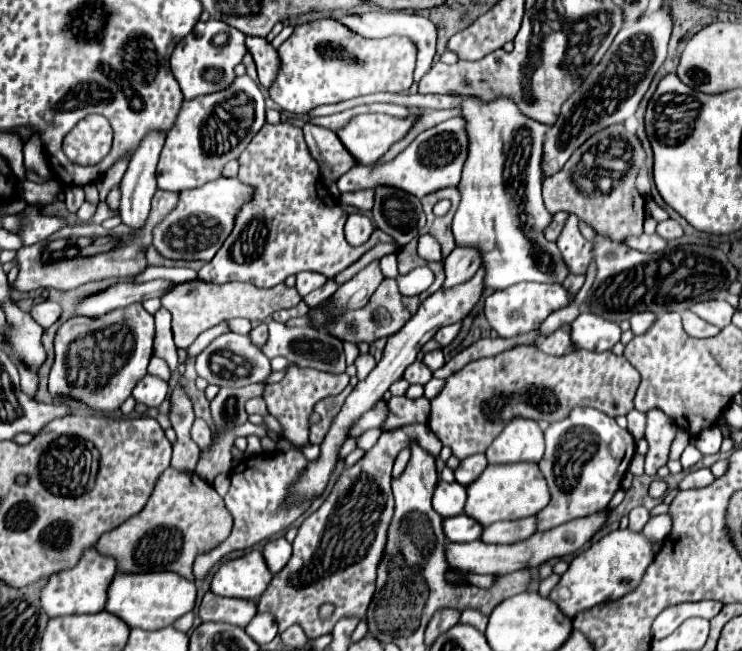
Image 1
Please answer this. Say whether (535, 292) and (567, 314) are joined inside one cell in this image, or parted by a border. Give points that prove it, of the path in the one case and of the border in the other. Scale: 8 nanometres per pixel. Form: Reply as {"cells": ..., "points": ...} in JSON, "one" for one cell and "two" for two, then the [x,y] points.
{"cells":"two","points":[[536,330],[552,312],[572,305],[575,302],[576,294]]}

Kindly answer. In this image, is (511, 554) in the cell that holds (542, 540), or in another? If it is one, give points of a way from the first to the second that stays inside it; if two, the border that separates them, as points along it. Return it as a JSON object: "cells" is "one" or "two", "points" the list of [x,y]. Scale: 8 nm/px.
{"cells":"one","points":[[529,549]]}

